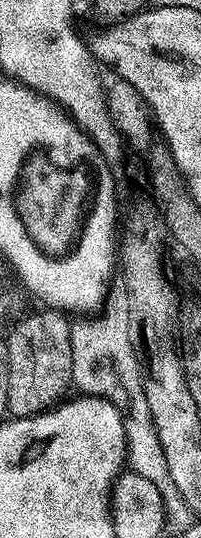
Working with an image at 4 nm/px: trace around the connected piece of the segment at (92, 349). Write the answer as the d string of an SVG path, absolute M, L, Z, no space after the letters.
M113 311L99 316L98 319L89 318L93 317L74 318L69 325L71 329L72 386L78 387L78 392L99 395L101 398L114 403L121 410L123 425L125 426L128 466L135 473L147 477L147 481L151 481L156 487L164 488L169 483L167 459L163 457L163 449L159 445L159 439L151 421L151 409L147 409L147 393L143 393L143 381L141 380L141 363L137 360L137 354L131 345L129 323L125 321L117 323L117 315Z

